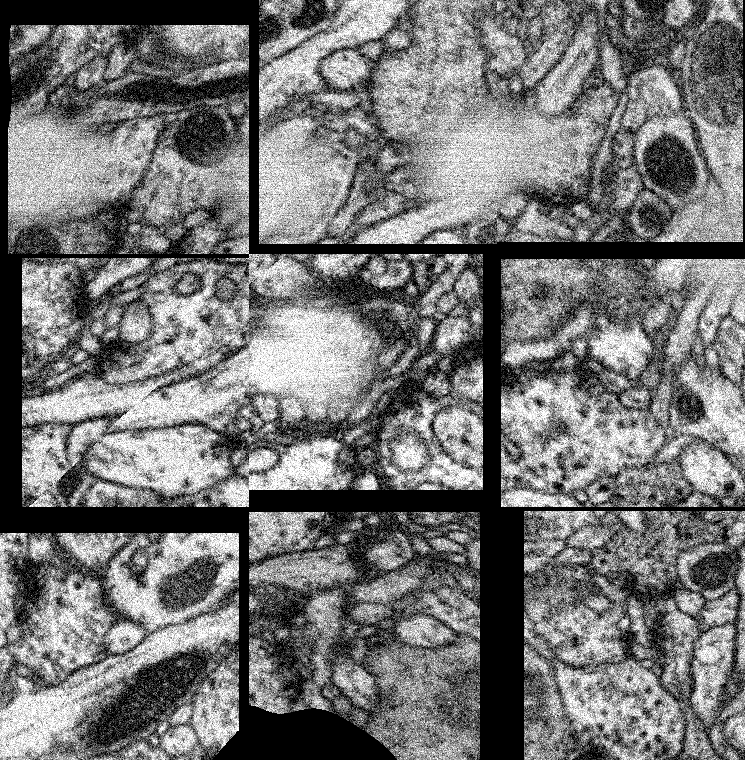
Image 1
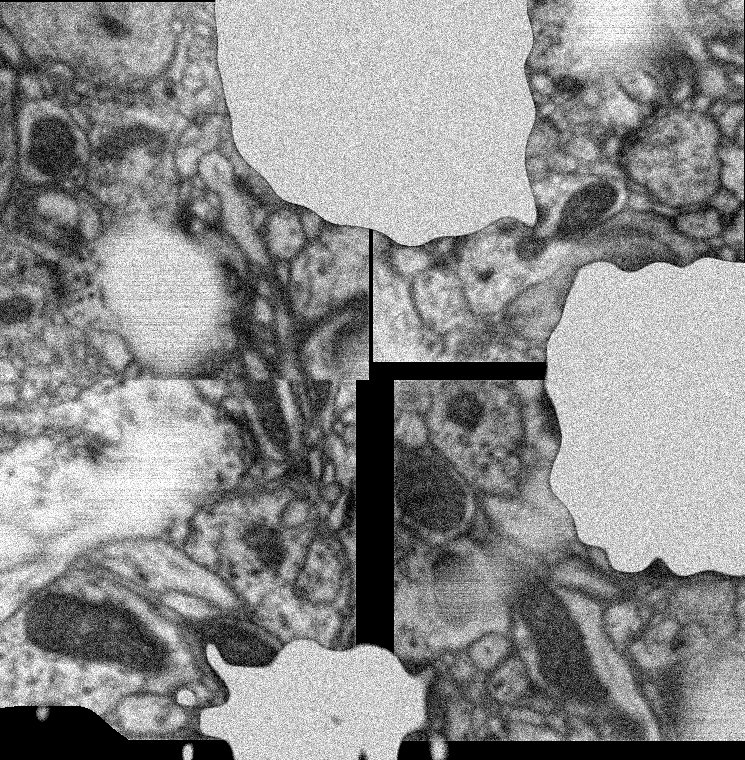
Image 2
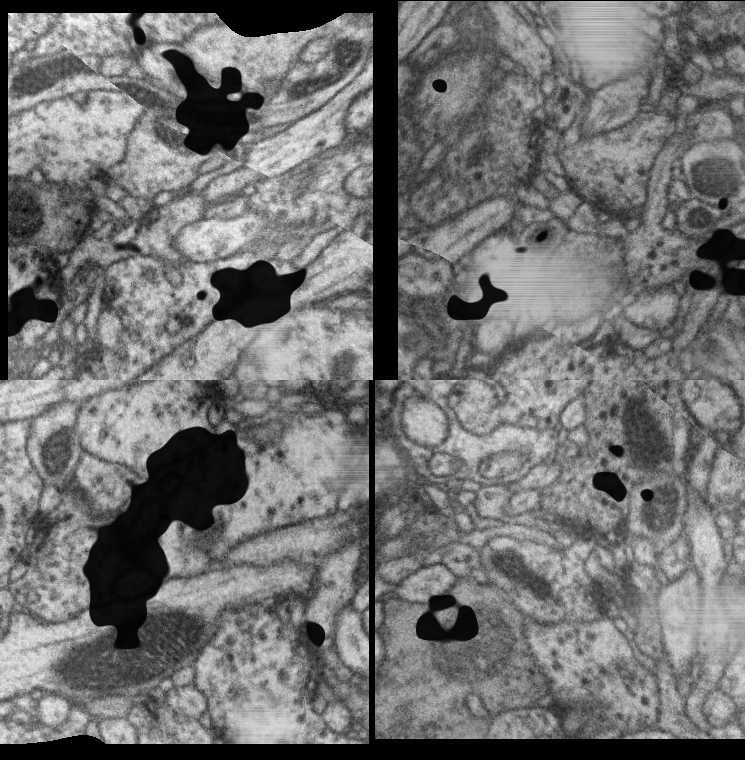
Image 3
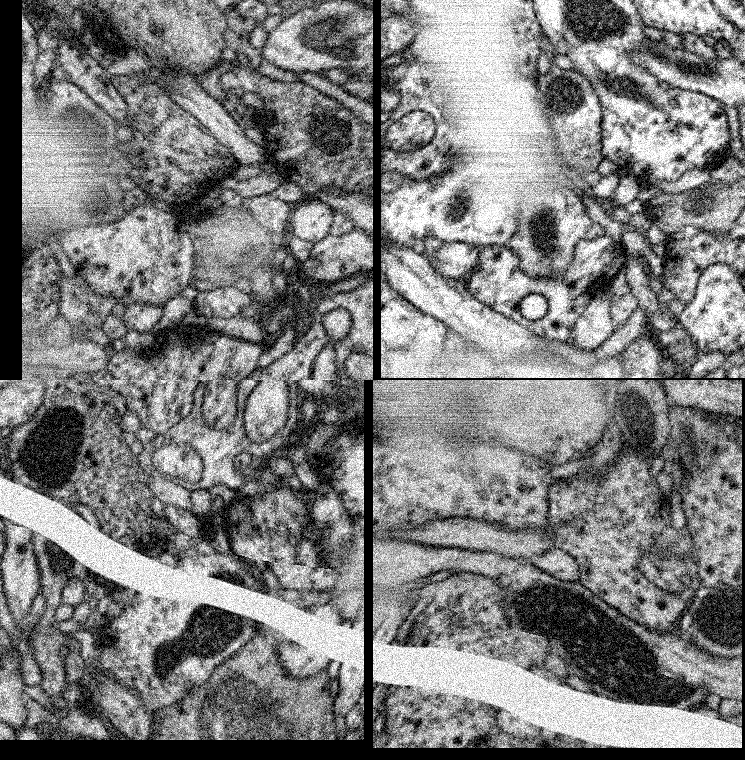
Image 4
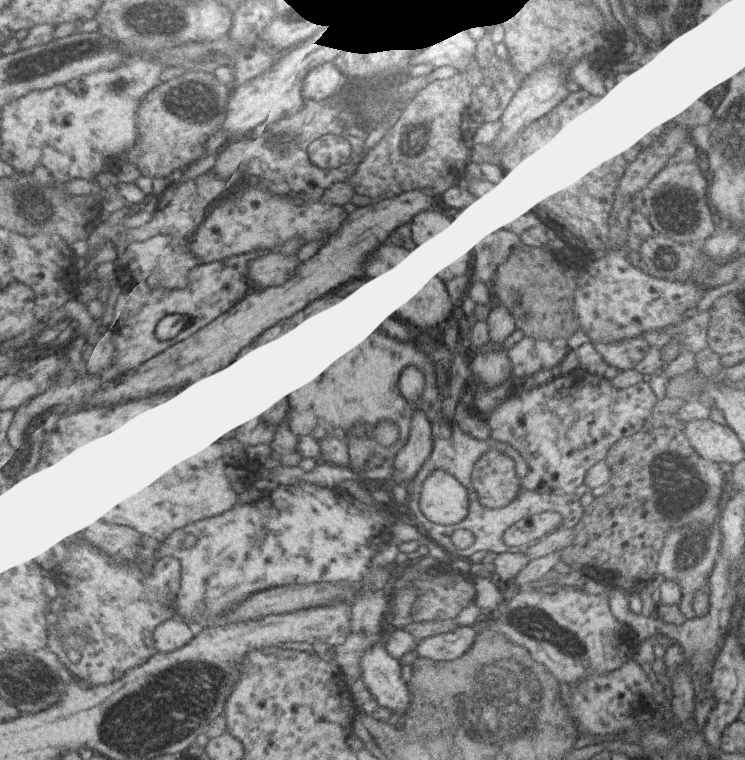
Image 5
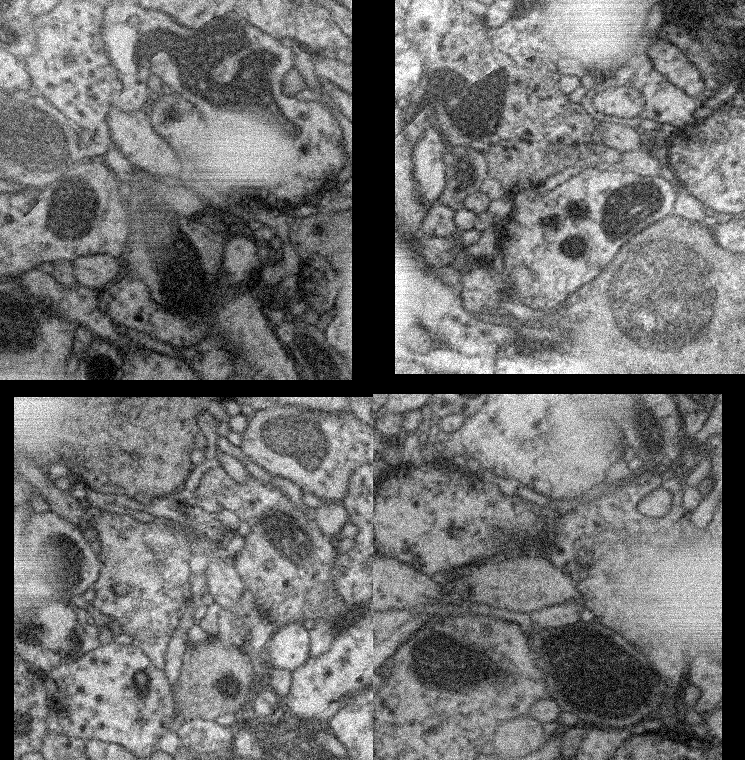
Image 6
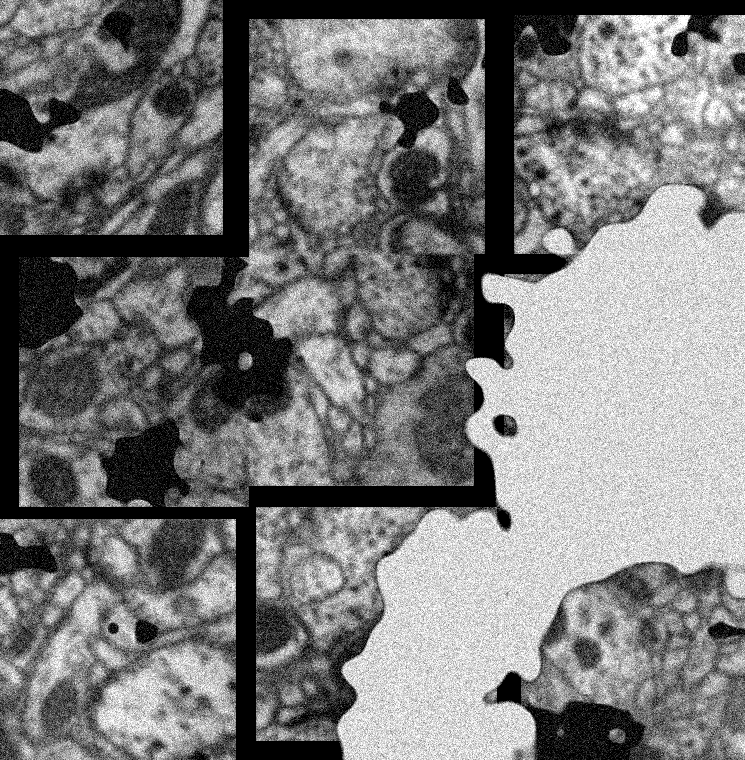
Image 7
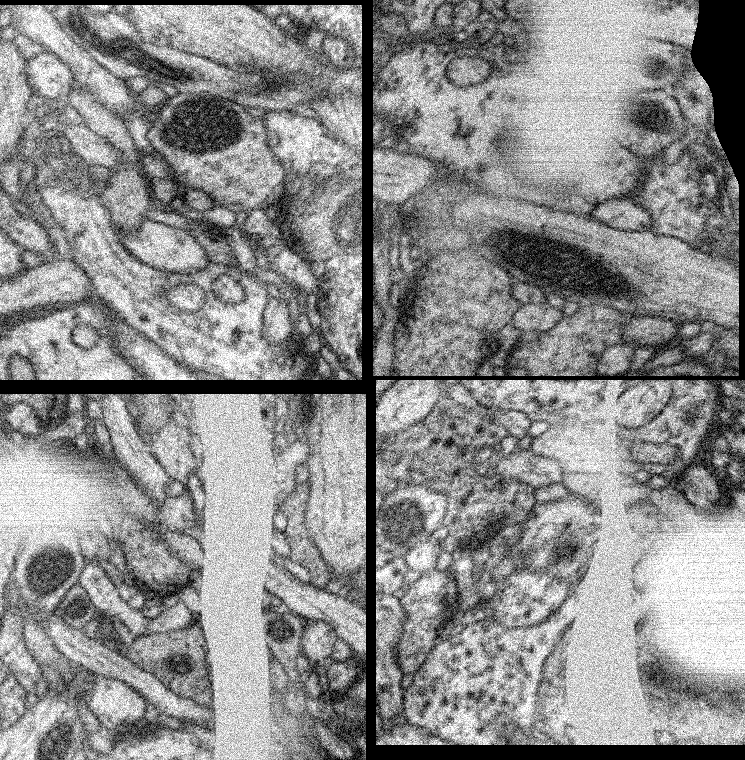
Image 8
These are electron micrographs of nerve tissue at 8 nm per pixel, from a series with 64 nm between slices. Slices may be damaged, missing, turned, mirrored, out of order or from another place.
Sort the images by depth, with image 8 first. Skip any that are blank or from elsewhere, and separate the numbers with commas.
8, 1, 3, 5, 4, 7, 6, 2

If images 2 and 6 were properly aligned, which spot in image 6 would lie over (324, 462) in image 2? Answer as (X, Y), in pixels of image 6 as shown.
(700, 454)

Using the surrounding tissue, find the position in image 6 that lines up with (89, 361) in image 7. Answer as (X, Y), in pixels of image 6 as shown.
(9, 113)

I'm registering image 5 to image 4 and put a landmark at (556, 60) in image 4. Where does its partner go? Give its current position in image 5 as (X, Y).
(206, 71)

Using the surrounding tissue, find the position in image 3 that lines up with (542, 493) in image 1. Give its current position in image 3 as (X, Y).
(524, 428)

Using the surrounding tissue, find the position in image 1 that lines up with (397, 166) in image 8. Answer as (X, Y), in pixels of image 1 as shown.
(319, 561)

